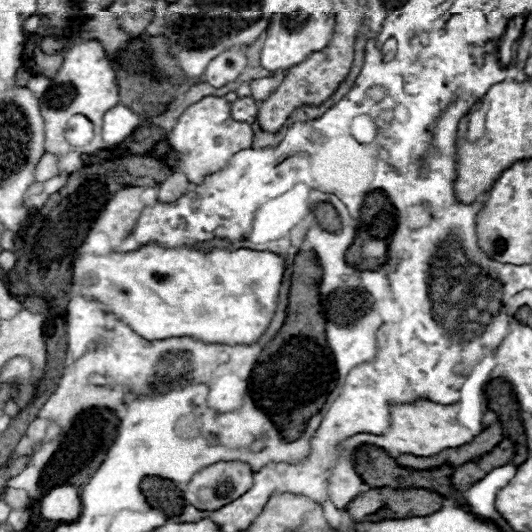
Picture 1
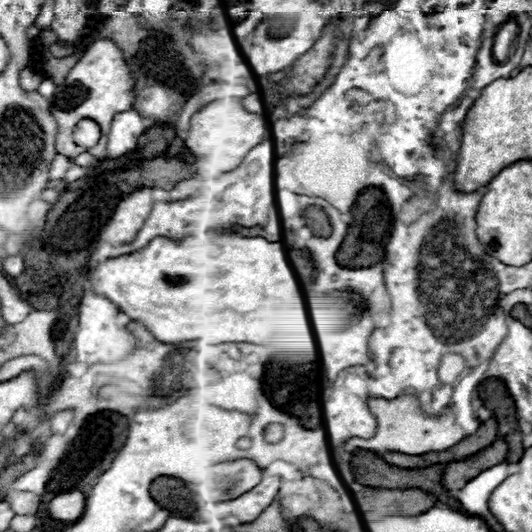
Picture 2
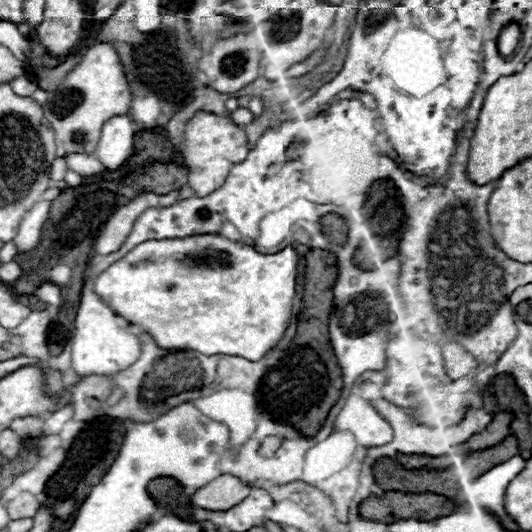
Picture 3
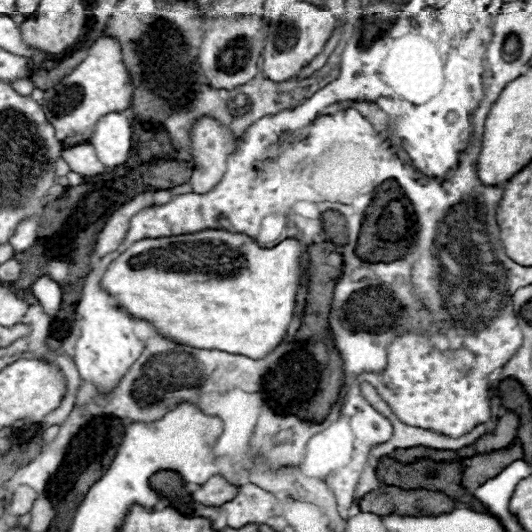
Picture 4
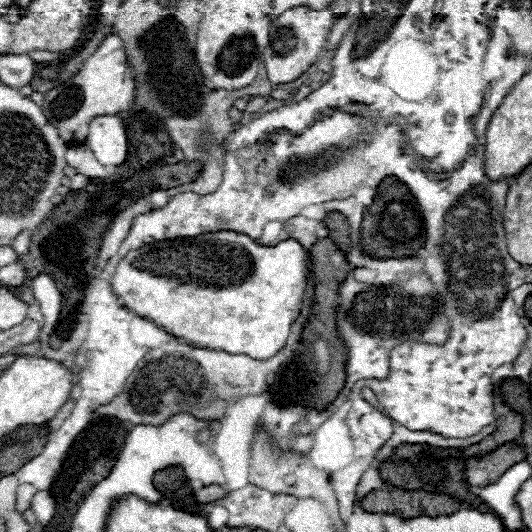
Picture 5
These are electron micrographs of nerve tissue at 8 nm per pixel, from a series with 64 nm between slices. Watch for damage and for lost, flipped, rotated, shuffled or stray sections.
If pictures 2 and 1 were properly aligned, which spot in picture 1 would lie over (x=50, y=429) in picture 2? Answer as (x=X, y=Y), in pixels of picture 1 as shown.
(x=44, y=427)

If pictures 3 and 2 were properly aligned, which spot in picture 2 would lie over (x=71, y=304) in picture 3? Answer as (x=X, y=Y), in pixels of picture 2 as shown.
(x=78, y=301)

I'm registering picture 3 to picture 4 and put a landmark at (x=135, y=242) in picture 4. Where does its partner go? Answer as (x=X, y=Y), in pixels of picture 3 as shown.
(x=137, y=246)

